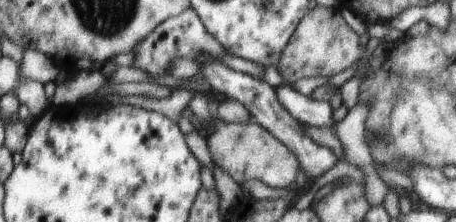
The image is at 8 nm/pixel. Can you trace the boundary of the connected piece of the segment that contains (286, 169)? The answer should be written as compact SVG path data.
M220 119L216 130L206 137L206 142L213 163L221 167L239 185L251 179L259 179L271 188L289 188L291 183L295 182L297 169L301 166L295 155L269 131L259 127L257 122L232 124Z

